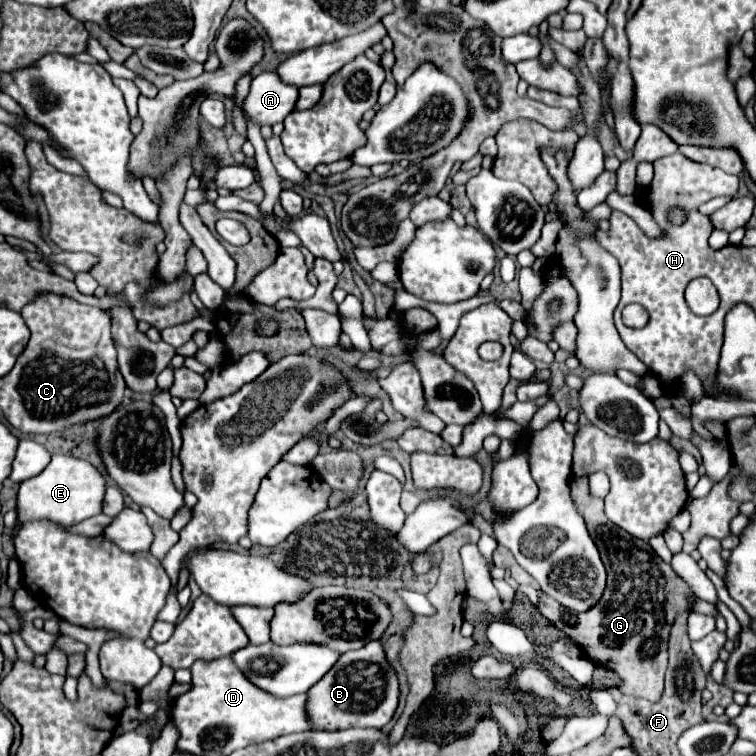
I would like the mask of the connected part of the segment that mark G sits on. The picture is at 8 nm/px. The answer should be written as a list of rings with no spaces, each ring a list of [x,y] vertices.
[[[574,478],[570,492],[594,544],[600,550],[604,566],[608,568],[608,586],[604,600],[584,614],[570,612],[556,604],[556,600],[550,600],[550,596],[542,596],[538,610],[574,644],[578,644],[594,664],[614,670],[624,680],[622,694],[658,702],[664,692],[664,672],[668,664],[668,624],[672,624],[672,616],[676,616],[680,608],[690,610],[686,596],[692,594],[692,590],[648,542],[628,536],[628,532],[606,518],[602,510],[604,502],[588,494],[588,478]]]

